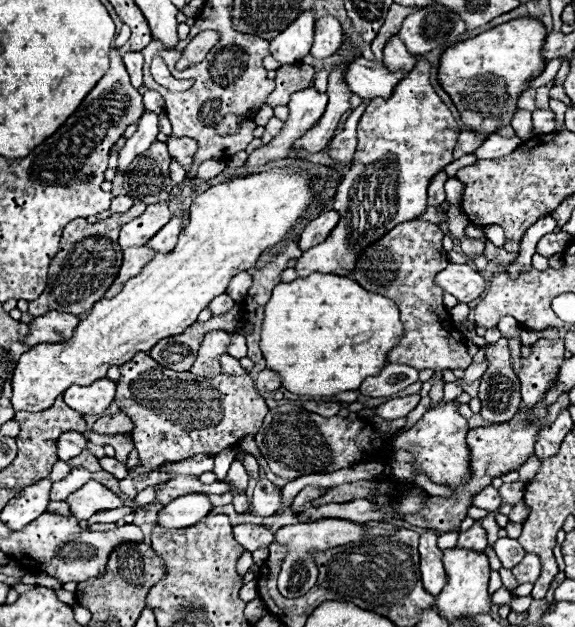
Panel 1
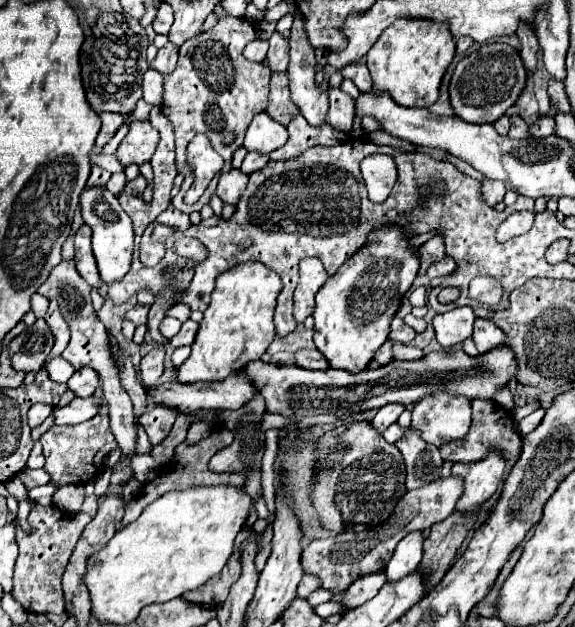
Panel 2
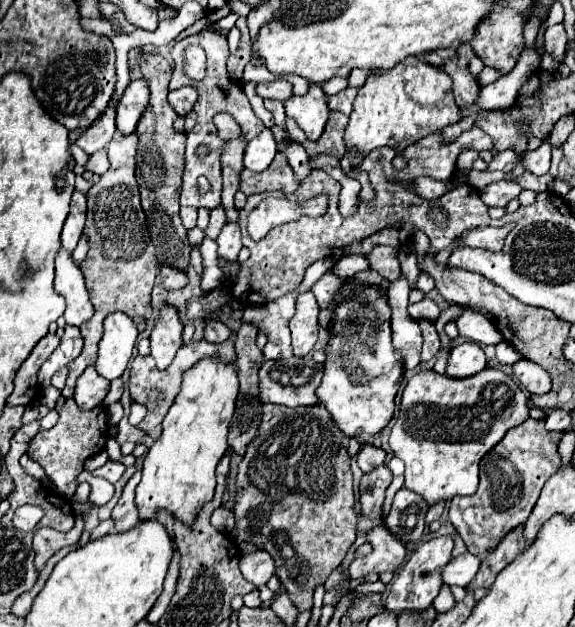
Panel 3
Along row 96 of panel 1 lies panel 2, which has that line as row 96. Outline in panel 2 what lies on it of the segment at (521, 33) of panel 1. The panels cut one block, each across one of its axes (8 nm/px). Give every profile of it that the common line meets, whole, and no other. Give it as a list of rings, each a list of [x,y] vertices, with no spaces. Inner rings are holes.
[[[484,44],[480,50],[464,56],[452,76],[450,100],[456,116],[472,124],[494,124],[520,96],[526,84],[526,68],[520,54],[506,44]]]

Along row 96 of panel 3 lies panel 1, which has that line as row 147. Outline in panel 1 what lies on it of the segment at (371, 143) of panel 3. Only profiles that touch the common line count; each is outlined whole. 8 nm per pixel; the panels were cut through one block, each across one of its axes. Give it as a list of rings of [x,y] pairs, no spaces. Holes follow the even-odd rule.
[[[418,60],[414,70],[400,80],[392,98],[372,98],[364,110],[358,122],[358,146],[352,166],[342,176],[332,204],[340,220],[324,242],[298,258],[294,266],[298,276],[306,278],[312,270],[350,276],[364,248],[380,240],[392,226],[422,216],[428,182],[454,160],[452,150],[458,134],[460,128],[452,112],[430,86],[430,64]]]

